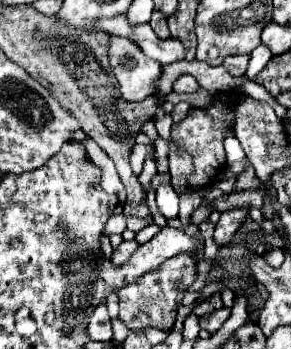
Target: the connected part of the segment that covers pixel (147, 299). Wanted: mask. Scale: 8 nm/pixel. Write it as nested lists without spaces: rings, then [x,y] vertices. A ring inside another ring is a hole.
[[[187,252],[177,254],[175,258],[169,258],[163,262],[159,270],[153,270],[151,274],[145,274],[139,282],[133,282],[131,286],[125,286],[117,292],[119,296],[119,320],[133,332],[145,332],[147,328],[155,328],[161,332],[171,332],[177,322],[177,310],[183,304],[183,296],[189,286],[195,282],[197,266],[195,258]]]

